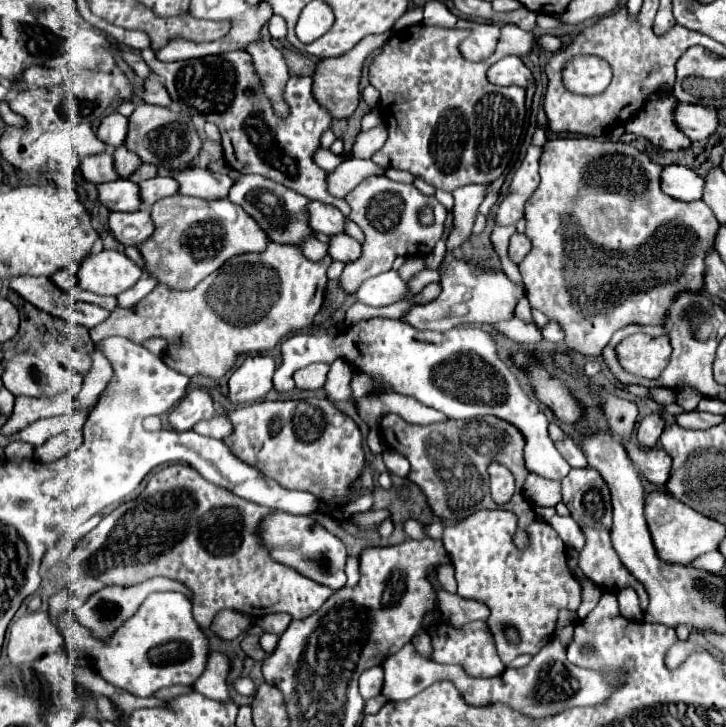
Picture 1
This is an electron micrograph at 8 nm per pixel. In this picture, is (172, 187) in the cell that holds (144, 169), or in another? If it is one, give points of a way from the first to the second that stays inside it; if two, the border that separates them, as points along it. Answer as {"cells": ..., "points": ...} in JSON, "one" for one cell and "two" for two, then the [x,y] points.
{"cells":"two","points":[[139,184],[143,180],[155,177],[157,174]]}

